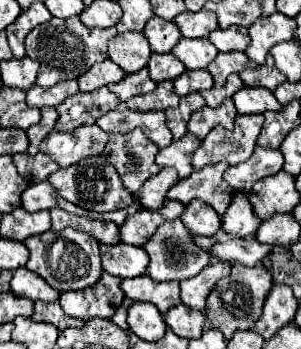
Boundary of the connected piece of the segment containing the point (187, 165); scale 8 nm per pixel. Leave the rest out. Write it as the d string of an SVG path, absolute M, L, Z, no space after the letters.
M187 133L183 139L173 141L169 147L161 149L157 155L159 167L173 167L181 179L187 179L193 171L191 159L195 153L195 147L199 147L199 139L191 133Z

